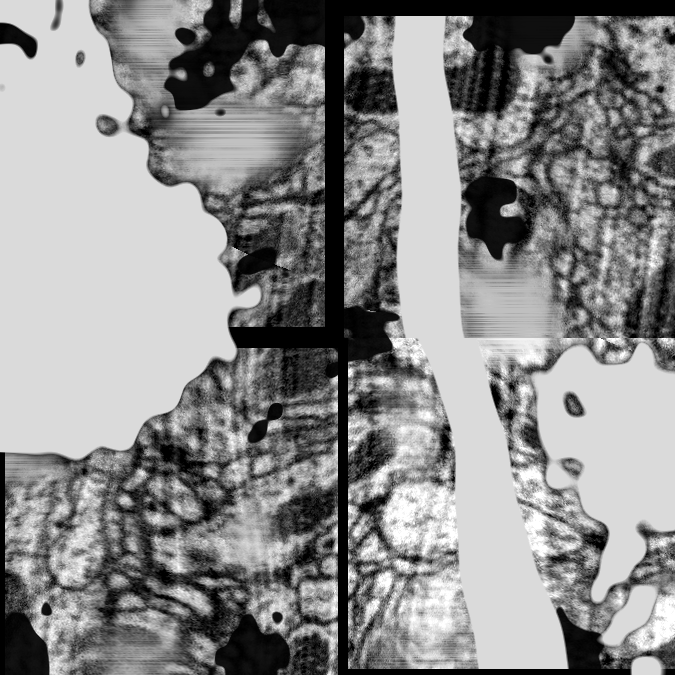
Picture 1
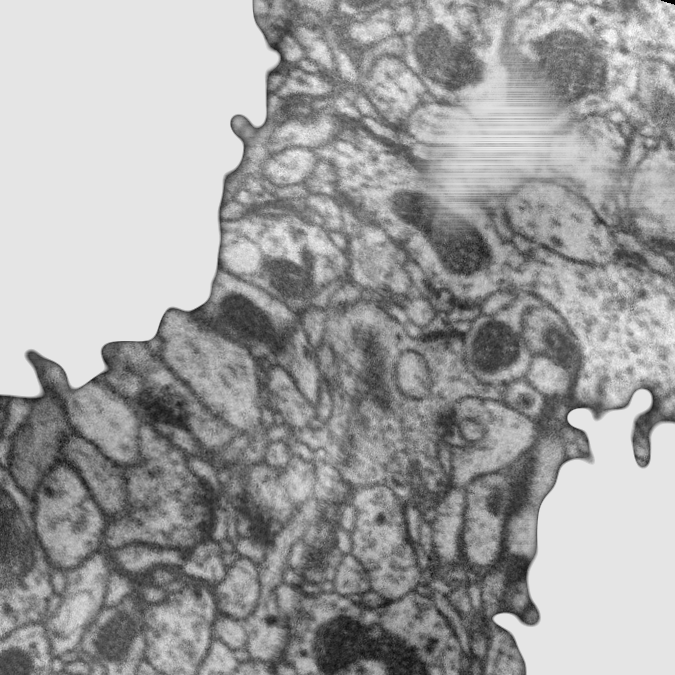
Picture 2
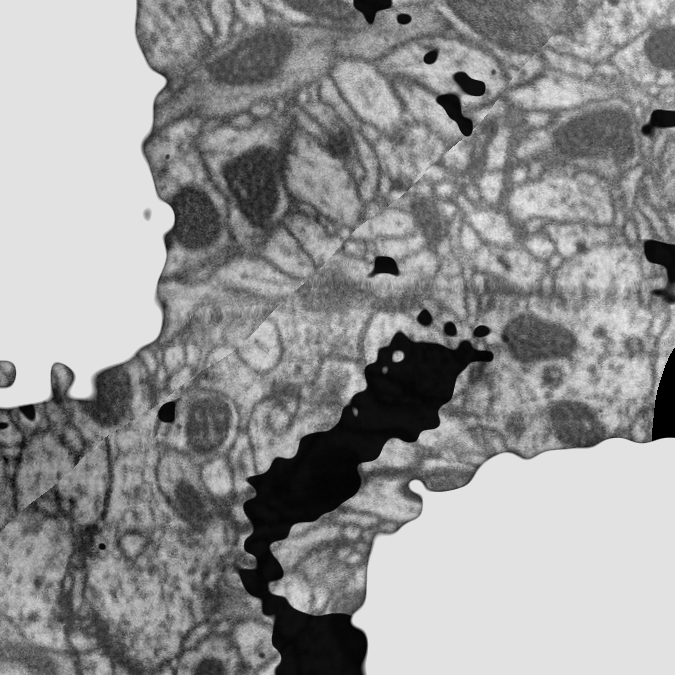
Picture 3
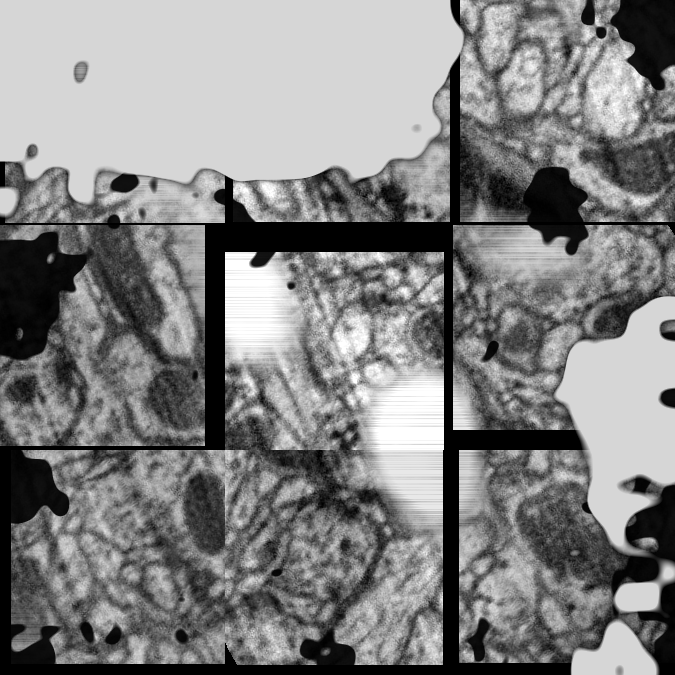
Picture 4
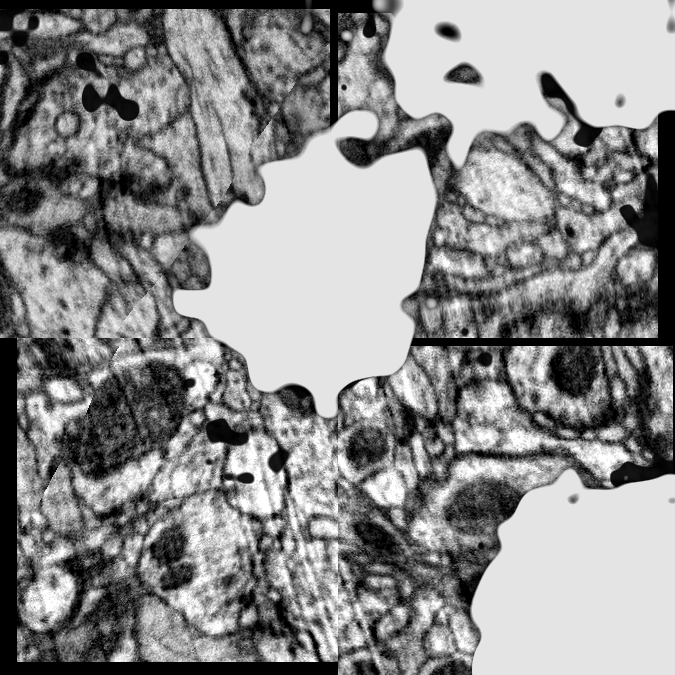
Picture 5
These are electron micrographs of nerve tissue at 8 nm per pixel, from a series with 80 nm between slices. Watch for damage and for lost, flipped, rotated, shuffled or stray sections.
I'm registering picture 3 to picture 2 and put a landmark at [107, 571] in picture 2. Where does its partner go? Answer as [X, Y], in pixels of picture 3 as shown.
[541, 105]

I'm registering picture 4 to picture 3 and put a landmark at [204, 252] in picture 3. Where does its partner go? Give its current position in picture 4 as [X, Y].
[270, 427]

